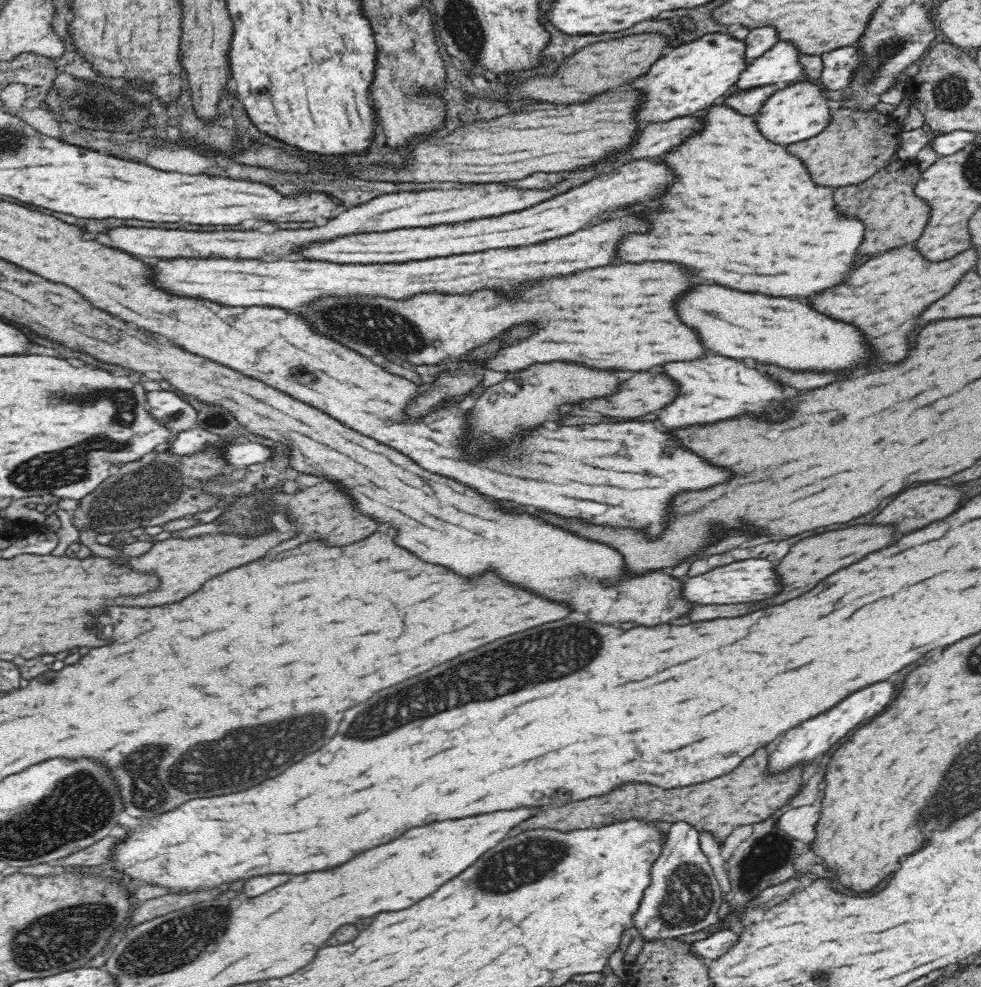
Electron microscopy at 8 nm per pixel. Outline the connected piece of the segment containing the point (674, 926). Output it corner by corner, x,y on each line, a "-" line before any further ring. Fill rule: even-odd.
686,822
672,824
664,844
664,852
652,864
650,886
642,896
638,912
632,916
634,926
644,937
644,943
692,934
718,920
722,892
706,854
698,846
698,835

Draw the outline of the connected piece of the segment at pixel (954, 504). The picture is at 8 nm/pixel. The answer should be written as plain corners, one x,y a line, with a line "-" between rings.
928,484
928,486
918,486
918,488
910,488
902,494
898,494
894,498
894,502
890,502
876,518
874,524
894,524
896,530
900,532
908,532
908,530
916,530
922,526
928,526
930,522
942,520
946,516
950,516
952,512
956,512
956,508
960,506
960,498
962,492
950,486
940,486
940,484

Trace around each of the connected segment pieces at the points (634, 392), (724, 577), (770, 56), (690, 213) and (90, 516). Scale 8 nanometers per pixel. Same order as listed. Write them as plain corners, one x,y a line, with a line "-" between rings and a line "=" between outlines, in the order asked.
636,372
610,400
586,400
580,406
606,416
638,418
640,414
650,414
668,406
676,398
676,392
676,382
662,372
=
742,560
728,566
720,566
712,572
700,574
684,582
684,598
696,604
736,604
736,602
758,602
780,592
780,578
768,560
=
778,42
766,54
747,64
736,80
733,91
771,84
782,86
794,82
802,76
800,56
792,42
=
719,101
713,106
720,106
720,108
706,110
706,114
704,114
706,126
704,126
702,134
688,138
682,146
678,146
670,154
662,156
662,160
678,174
678,182
658,200
660,210
650,212
642,204
640,206
632,206
628,210
628,212
638,212
638,214
646,212
646,216
652,222
652,228
650,228
648,234
632,234
626,240
622,240
620,246
618,246
618,256
622,260
626,260
626,262
636,262
636,264
640,264
640,262
658,262
658,260
676,262
676,264
682,264
686,268
692,268
692,272
696,272
696,276
700,276
704,280
714,280
714,282
720,282
722,286
730,286
730,288
744,290
744,292
760,292
760,294
768,294
768,296
812,296
816,292
822,292
826,288
842,284
844,278
856,266
856,260
858,260
856,250
860,248
862,238
864,238
864,224
858,218
840,216
836,212
836,204
834,204
834,198
832,198
834,190
814,184
812,178
808,176
808,170
804,168
802,160
798,160
798,156
792,156
784,146
766,140
762,136
762,132
756,128
754,117
742,116
742,114
734,112
734,109
726,104
719,104
=
220,436
216,444
210,444
202,452
194,454
171,454
168,450
155,453
148,452
139,460
124,464
116,476
109,476
102,481
94,492
84,496
79,500
79,507
72,511
72,523
78,530
87,528
94,529
97,534
117,534
118,532
130,533
134,528
144,528
146,526
162,526
170,520
189,517
197,512
204,512
216,506
218,498
206,491
206,486
210,484
210,479
219,474
226,474
232,467
226,463
226,458
221,454
221,448
228,443
236,441
233,436

